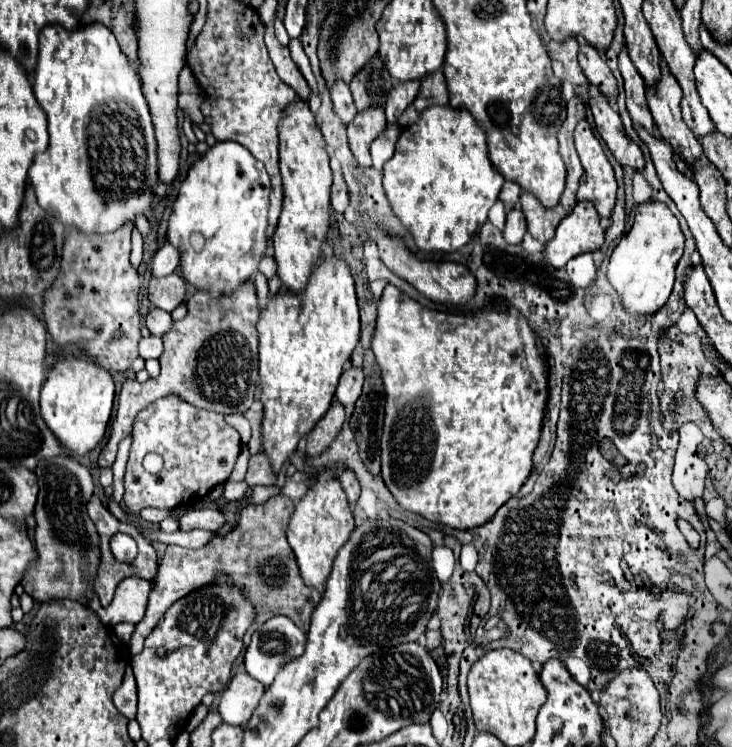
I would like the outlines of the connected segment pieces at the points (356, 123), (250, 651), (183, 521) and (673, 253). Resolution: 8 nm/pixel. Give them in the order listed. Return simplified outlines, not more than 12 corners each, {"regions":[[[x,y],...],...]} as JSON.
{"regions":[[[366,108],[348,124],[350,150],[372,166],[370,144],[384,130],[384,108]],[[286,616],[264,622],[246,648],[246,672],[270,686],[302,656],[306,634]],[[198,508],[180,518],[180,530],[216,532],[226,518],[216,508]],[[662,202],[634,208],[608,280],[630,314],[662,308],[684,234]]]}

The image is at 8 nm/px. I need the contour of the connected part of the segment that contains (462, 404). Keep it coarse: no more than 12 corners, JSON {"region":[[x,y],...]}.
{"region":[[388,284],[372,350],[398,504],[468,530],[532,472],[521,312]]}

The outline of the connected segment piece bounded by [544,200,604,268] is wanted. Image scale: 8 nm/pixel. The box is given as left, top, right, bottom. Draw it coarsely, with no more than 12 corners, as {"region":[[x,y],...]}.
{"region":[[588,200],[558,224],[544,256],[554,268],[604,244]]}

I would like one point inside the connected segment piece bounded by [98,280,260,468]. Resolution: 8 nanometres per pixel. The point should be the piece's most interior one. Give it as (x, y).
(210, 359)

